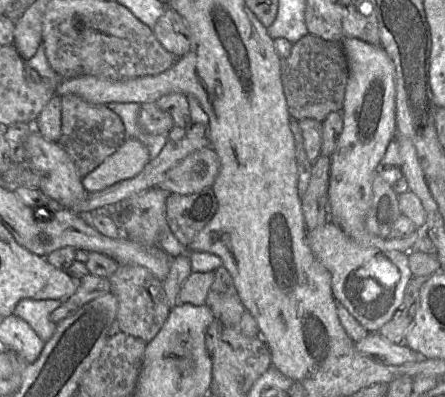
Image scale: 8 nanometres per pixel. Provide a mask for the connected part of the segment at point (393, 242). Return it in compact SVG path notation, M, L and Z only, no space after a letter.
M344 37L341 40L341 45L347 59L349 76L341 110L343 129L336 149L330 156L329 220L338 225L346 235L361 246L377 248L381 252L396 250L409 253L416 241L427 236L425 228L416 228L407 237L389 239L388 237L380 238L373 235L365 227L365 218L372 202L372 184L375 171L389 143L397 135L395 68L390 57L381 46L374 46L358 38L350 37Z

